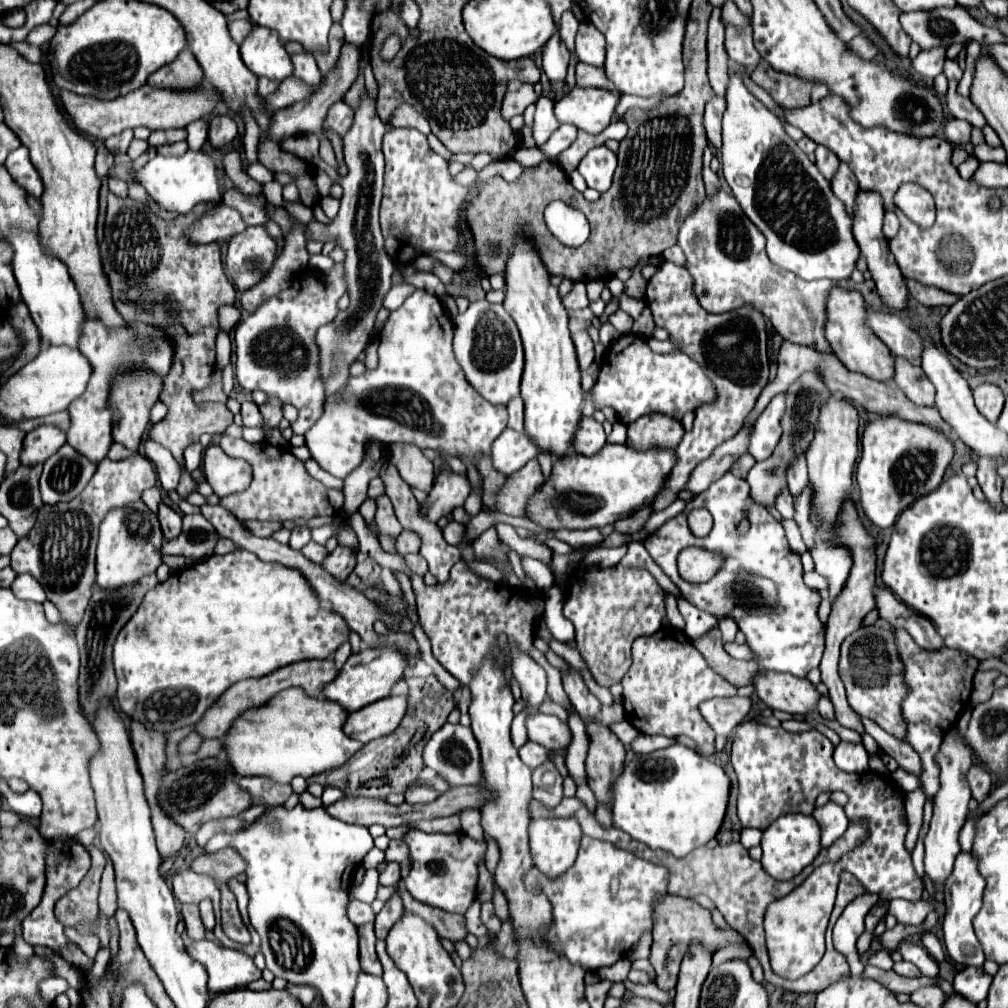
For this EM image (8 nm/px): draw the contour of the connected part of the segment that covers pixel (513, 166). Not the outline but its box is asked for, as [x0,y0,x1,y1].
[480,160,524,182]

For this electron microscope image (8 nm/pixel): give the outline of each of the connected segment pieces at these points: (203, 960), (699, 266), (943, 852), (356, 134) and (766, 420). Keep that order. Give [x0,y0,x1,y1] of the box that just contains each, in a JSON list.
[[186,940,262,994],[678,188,834,352],[924,734,972,902],[308,98,396,394],[748,394,784,460]]

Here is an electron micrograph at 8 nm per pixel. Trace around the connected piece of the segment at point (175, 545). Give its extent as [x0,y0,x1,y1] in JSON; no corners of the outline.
[162,514,218,562]

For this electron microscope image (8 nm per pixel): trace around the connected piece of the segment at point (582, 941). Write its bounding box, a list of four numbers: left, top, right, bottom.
[524,836,668,972]

